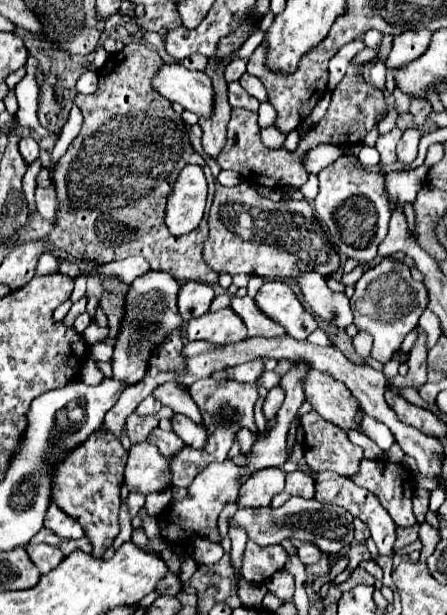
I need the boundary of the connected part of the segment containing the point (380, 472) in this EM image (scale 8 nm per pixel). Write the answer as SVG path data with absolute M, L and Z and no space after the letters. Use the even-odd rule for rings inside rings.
M362 458L360 470L352 476L352 482L370 490L372 494L376 494L380 504L388 510L388 514L394 518L394 522L398 526L414 526L416 524L414 512L412 512L412 496L414 496L414 490L416 490L416 478L406 466L388 462L384 458L376 458L376 460Z

